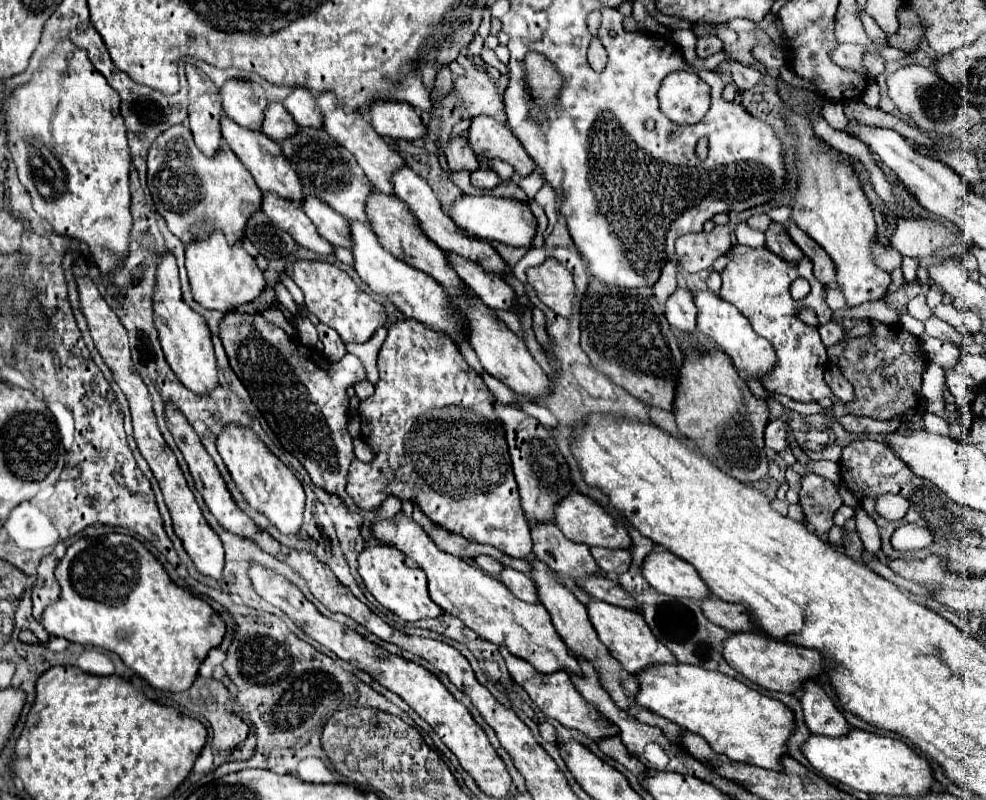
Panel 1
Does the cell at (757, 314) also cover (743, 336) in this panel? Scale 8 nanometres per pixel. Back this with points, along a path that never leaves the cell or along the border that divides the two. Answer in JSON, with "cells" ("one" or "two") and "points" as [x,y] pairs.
{"cells":"two","points":[[719,294],[724,300],[736,306],[750,321],[752,330],[770,342],[775,350],[777,356],[776,363],[760,380]]}

